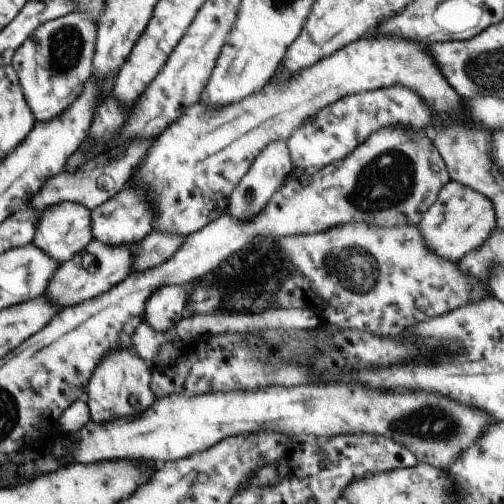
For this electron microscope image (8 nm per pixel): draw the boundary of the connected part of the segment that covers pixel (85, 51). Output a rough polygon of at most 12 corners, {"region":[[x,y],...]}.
{"region":[[73,11],[16,50],[37,122],[61,117],[93,76],[96,21]]}

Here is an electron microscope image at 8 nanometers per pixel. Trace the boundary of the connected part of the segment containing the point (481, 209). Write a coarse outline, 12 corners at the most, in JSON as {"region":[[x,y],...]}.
{"region":[[450,180],[417,228],[458,263],[495,230],[490,200]]}

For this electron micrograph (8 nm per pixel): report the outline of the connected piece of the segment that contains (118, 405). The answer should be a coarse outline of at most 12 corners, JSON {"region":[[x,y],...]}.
{"region":[[111,351],[89,379],[94,423],[142,415],[157,400],[146,364]]}

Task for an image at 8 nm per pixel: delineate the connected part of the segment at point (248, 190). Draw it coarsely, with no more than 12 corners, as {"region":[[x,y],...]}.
{"region":[[287,141],[256,156],[228,200],[234,219],[254,219],[290,176]]}

